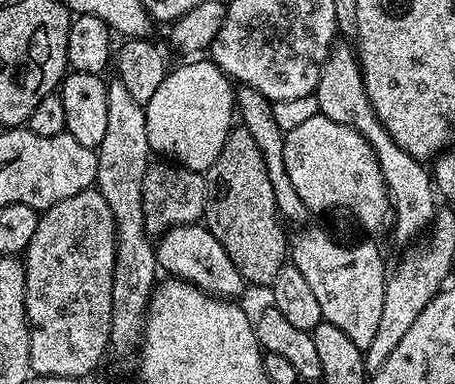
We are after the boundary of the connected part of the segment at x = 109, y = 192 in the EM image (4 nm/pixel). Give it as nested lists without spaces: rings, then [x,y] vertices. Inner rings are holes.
[[[114,82],[107,87],[108,94],[108,126],[104,130],[102,143],[98,145],[98,178],[97,191],[108,202],[108,206],[114,211],[116,232],[119,237],[130,236],[136,243],[142,244],[146,240],[144,225],[144,213],[142,211],[142,179],[146,177],[148,161],[152,156],[151,146],[146,133],[146,110],[143,105],[136,102],[128,94],[121,82]],[[118,200],[134,200],[134,204],[122,204]]]

